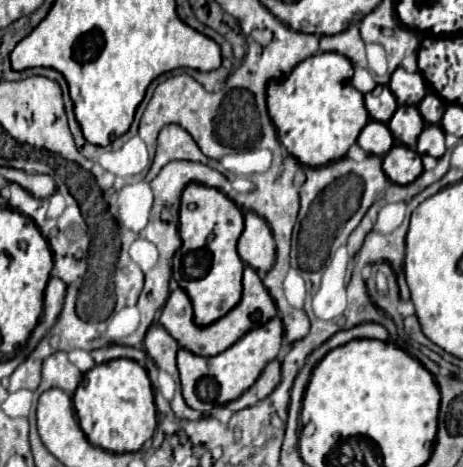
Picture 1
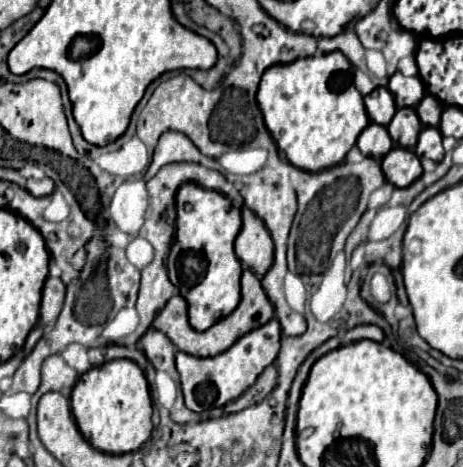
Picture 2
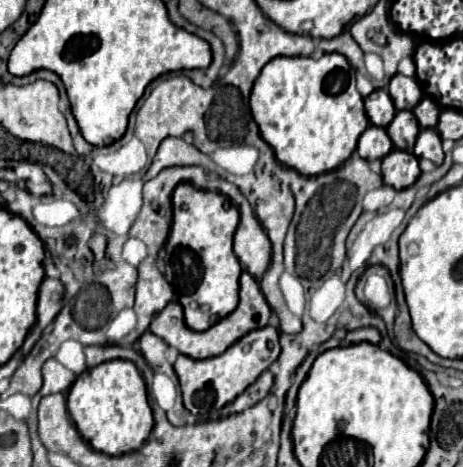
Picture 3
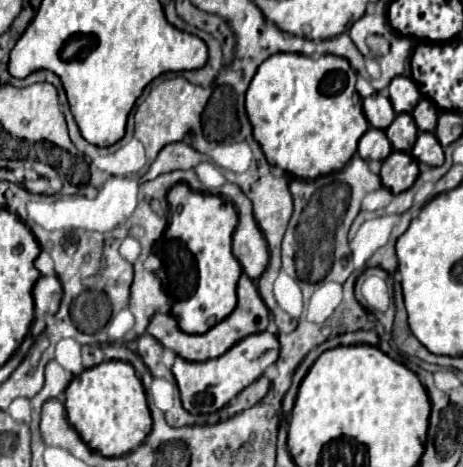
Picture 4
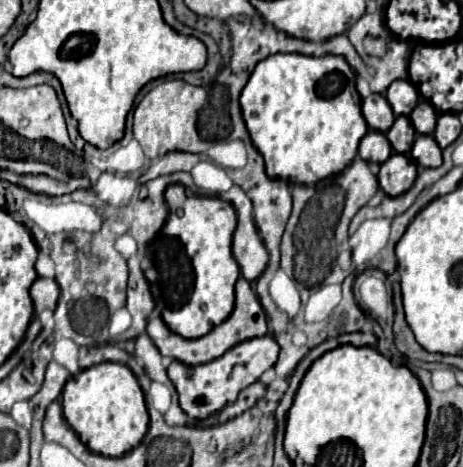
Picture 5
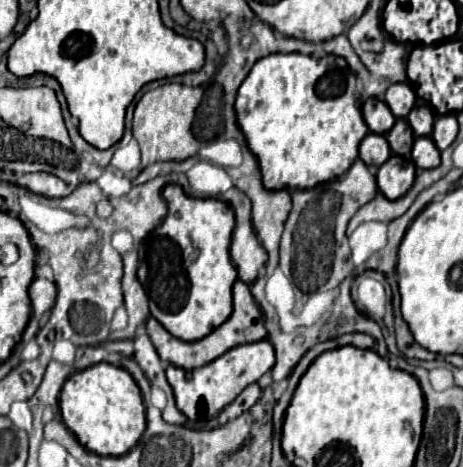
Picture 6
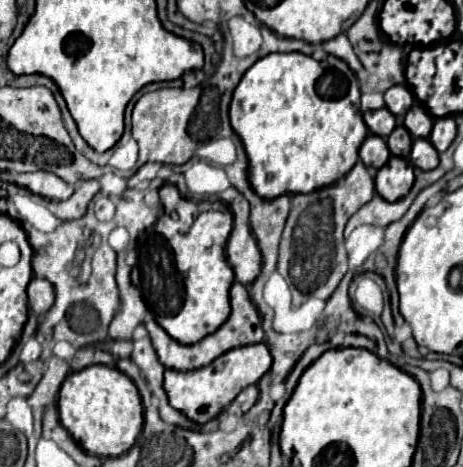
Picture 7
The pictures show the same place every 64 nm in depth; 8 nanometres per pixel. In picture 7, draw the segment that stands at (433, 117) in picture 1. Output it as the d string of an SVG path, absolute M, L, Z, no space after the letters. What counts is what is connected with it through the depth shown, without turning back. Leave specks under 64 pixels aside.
M414 104L404 116L404 126L410 130L412 138L428 138L432 124L434 118L422 104Z

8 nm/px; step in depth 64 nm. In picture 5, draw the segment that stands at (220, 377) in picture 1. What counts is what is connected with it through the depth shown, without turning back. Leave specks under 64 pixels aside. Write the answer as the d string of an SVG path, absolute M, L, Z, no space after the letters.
M266 334L266 336L252 338L252 340L244 340L236 346L232 346L224 356L220 356L212 362L206 362L206 364L188 366L188 364L182 364L180 360L174 360L168 368L168 376L178 390L180 408L192 418L208 418L208 416L220 412L228 402L236 400L240 390L244 390L246 386L256 382L262 376L262 372L266 372L268 368L272 368L276 364L278 350L280 348L278 348L276 340L270 334Z

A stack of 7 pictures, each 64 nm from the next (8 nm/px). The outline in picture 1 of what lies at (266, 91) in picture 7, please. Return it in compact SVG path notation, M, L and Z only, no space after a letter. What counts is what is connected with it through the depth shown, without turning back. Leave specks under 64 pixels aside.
M316 52L314 56L302 60L288 76L282 80L272 80L268 84L268 112L278 130L280 142L286 150L306 166L324 166L346 156L348 148L356 142L360 130L368 124L370 116L364 106L364 96L352 88L348 82L354 74L352 62L338 52Z

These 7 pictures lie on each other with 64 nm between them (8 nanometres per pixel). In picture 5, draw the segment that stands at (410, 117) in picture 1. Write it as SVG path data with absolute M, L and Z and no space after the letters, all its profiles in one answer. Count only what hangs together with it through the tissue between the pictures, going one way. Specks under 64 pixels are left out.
M398 116L396 124L392 124L392 128L386 132L386 138L390 140L396 152L408 154L416 140L416 130L412 128L412 122L408 120L408 116Z

